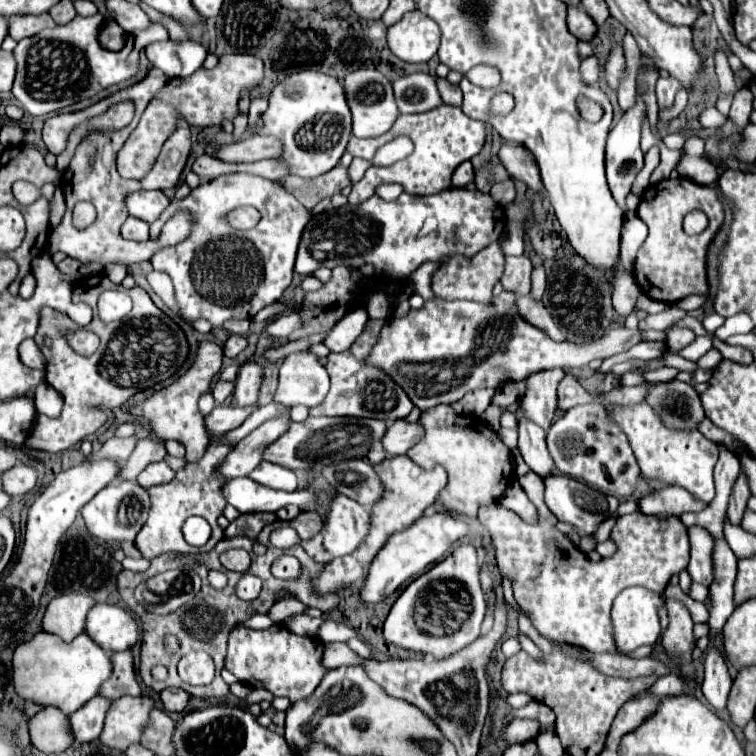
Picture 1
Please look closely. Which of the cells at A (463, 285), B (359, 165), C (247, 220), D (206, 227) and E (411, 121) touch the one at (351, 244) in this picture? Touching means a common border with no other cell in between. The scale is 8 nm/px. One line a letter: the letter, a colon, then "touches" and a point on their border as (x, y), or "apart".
A: touches (471, 256)
B: apart
C: apart
D: touches (299, 242)
E: touches (427, 194)

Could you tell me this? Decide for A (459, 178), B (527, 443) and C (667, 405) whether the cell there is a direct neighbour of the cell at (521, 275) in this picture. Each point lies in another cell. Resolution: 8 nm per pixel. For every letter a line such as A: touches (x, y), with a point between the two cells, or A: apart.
A: apart
B: apart
C: apart

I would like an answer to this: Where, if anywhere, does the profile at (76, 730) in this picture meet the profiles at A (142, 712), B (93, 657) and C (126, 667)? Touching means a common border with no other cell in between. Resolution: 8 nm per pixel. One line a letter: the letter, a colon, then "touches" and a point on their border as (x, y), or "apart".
A: touches (104, 719)
B: touches (82, 705)
C: touches (104, 697)

